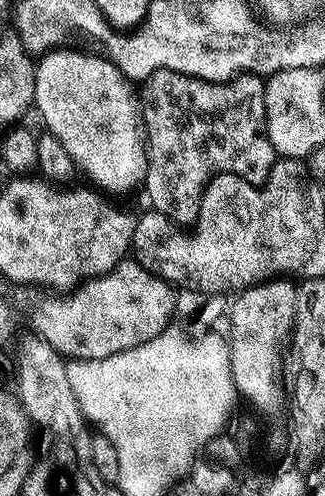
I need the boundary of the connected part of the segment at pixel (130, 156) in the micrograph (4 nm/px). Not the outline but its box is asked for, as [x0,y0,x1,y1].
[33,47,146,194]

